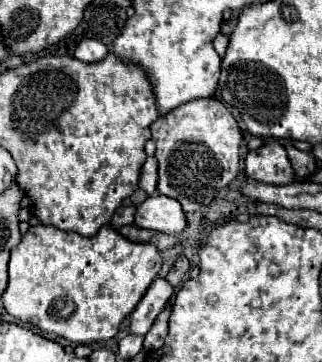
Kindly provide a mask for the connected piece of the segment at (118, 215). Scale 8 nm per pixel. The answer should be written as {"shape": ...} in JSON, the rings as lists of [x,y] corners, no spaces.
{"shape":[[[134,205],[120,207],[120,209],[114,213],[110,225],[116,227],[116,229],[120,229],[120,227],[124,227],[124,225],[132,225],[132,223],[134,223],[134,211],[136,211]]]}

